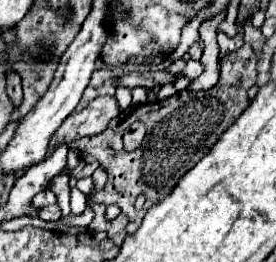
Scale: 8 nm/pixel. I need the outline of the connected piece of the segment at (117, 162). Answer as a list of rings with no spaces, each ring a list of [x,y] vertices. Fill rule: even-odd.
[[[248,45],[230,53],[222,61],[222,73],[218,85],[210,91],[188,93],[186,89],[176,93],[166,101],[148,101],[138,105],[116,129],[106,129],[106,133],[78,139],[69,149],[79,156],[92,155],[100,161],[100,167],[108,173],[108,181],[102,191],[94,195],[96,203],[118,205],[122,213],[134,221],[142,223],[144,213],[158,201],[162,201],[180,181],[180,177],[190,171],[218,141],[218,137],[240,117],[248,107],[248,89],[256,83],[256,57]],[[132,121],[142,121],[146,125],[146,137],[136,151],[120,151],[120,141],[124,129]],[[138,195],[146,197],[142,211],[136,211],[134,201]]]

